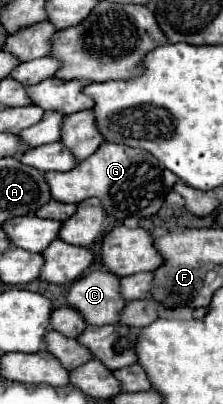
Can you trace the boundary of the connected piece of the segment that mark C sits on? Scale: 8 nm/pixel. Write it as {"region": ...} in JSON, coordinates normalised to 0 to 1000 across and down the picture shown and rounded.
{"region":[[[395,673],[368,688],[332,693],[296,718],[296,748],[305,757],[341,762],[368,777],[368,787],[413,807],[529,797],[529,777],[565,752],[529,718],[529,688],[493,673]]]}

